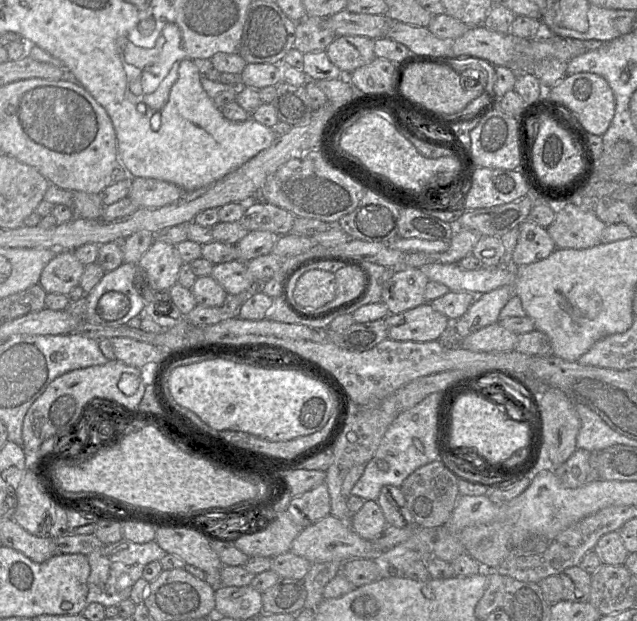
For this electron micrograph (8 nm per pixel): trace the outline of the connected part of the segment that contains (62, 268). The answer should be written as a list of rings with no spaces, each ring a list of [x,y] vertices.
[[[73,250],[59,251],[42,271],[38,284],[47,294],[68,295],[79,285],[84,269]]]

